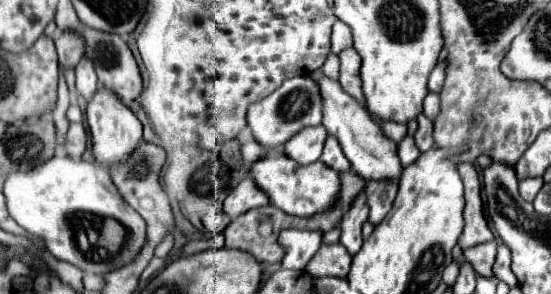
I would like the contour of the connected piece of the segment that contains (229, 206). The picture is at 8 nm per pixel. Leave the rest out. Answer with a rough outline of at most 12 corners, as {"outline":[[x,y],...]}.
{"outline":[[251,178],[225,198],[223,212],[233,220],[267,206],[267,196]]}

